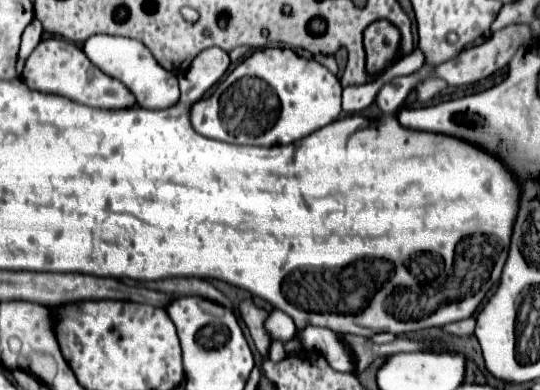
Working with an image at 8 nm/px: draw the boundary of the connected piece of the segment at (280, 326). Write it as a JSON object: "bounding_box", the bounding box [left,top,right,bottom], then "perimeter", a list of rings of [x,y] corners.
{"bounding_box":[267,309,297,343],"perimeter":[[[273,309],[269,313],[269,317],[267,317],[267,335],[269,335],[269,339],[273,339],[273,341],[281,339],[283,343],[287,343],[295,337],[295,333],[297,333],[295,323],[289,315],[285,315],[279,309]]]}

